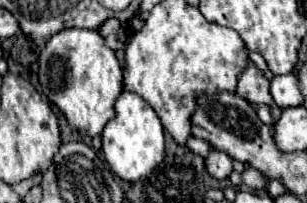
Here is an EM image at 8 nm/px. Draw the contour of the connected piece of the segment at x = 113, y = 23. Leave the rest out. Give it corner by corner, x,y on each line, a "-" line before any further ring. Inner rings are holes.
107,18
97,28
97,32
101,34
101,38
105,40
105,44
111,50
119,50
119,48
125,48
127,46
127,30
125,30
125,26
117,18

